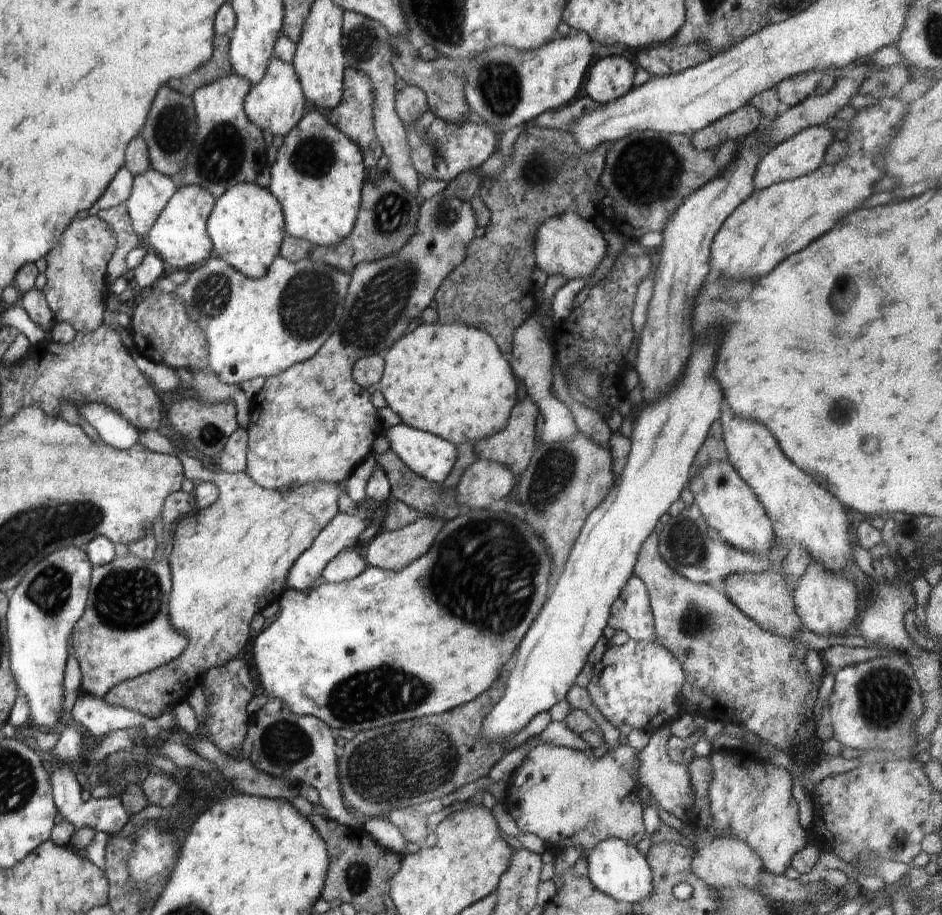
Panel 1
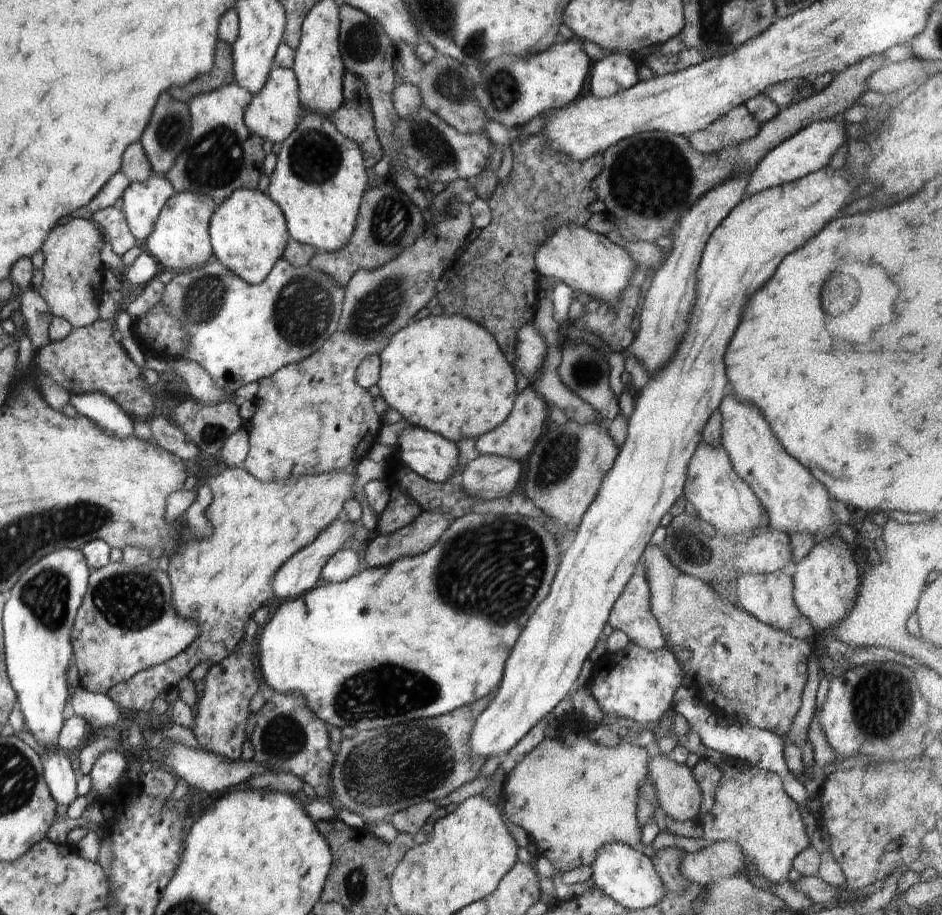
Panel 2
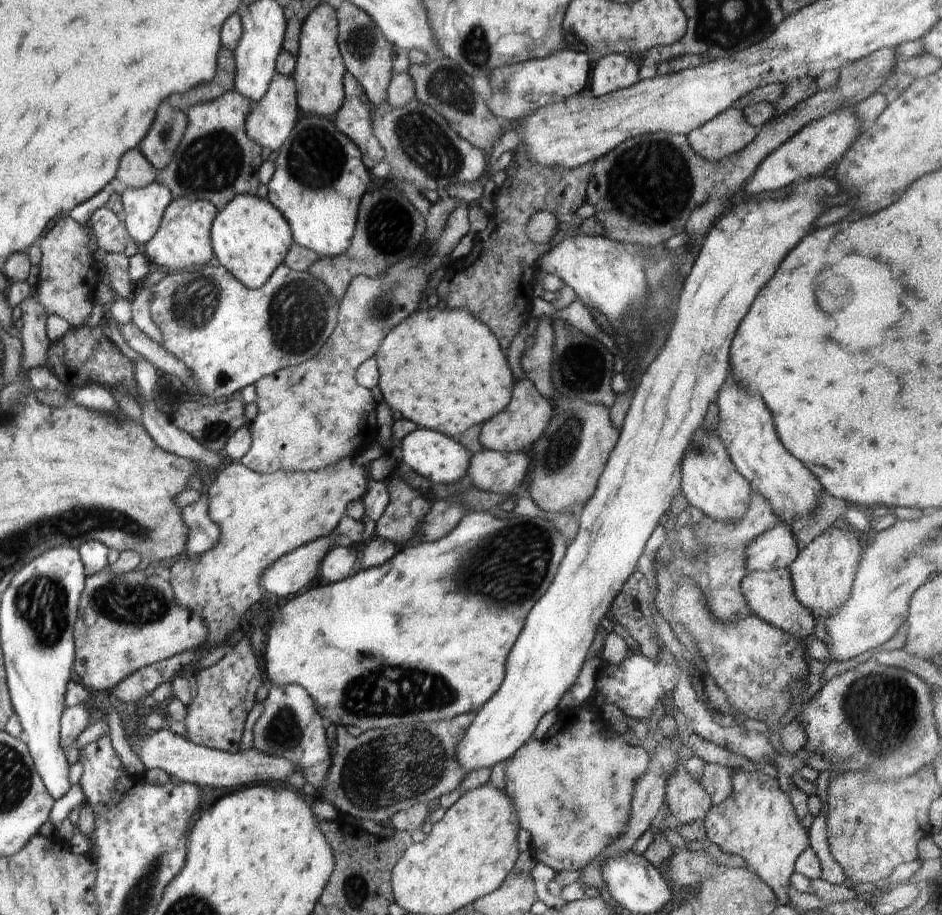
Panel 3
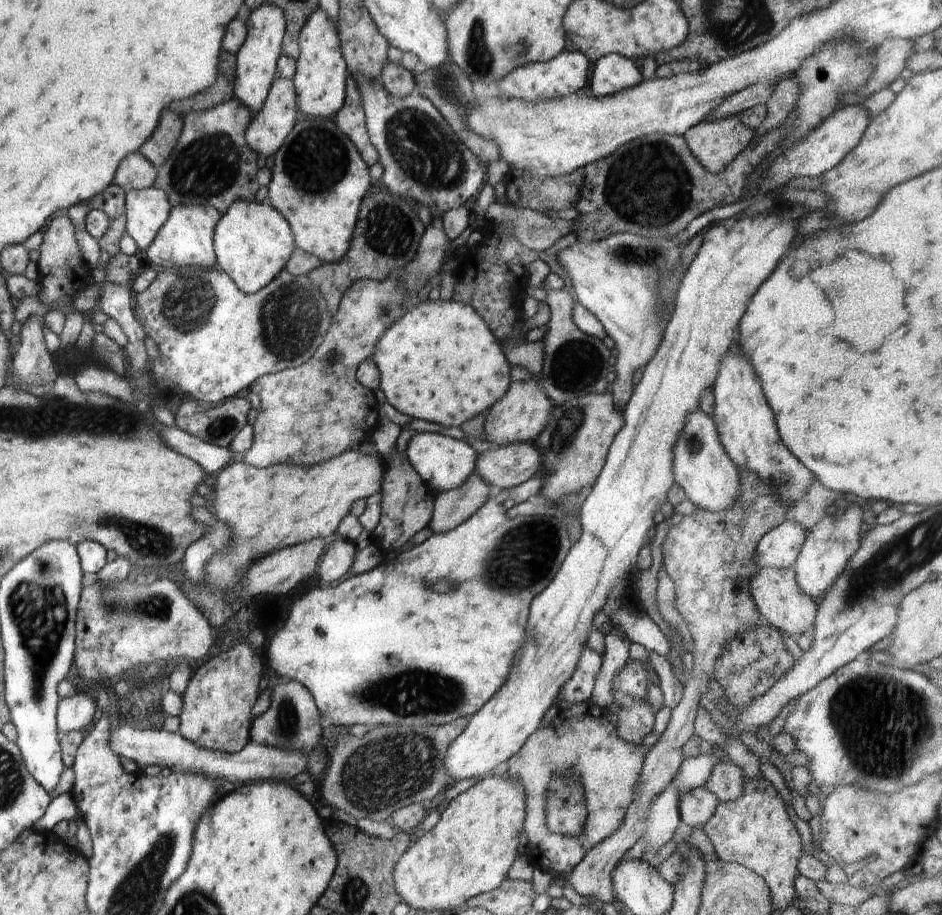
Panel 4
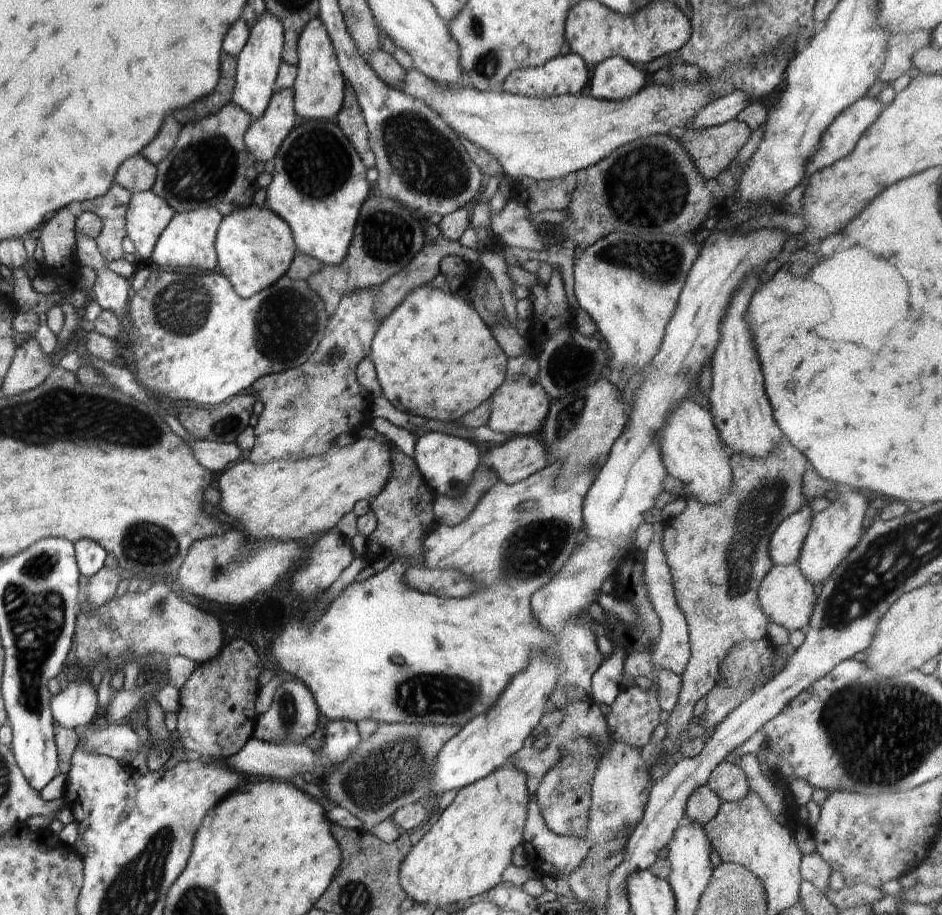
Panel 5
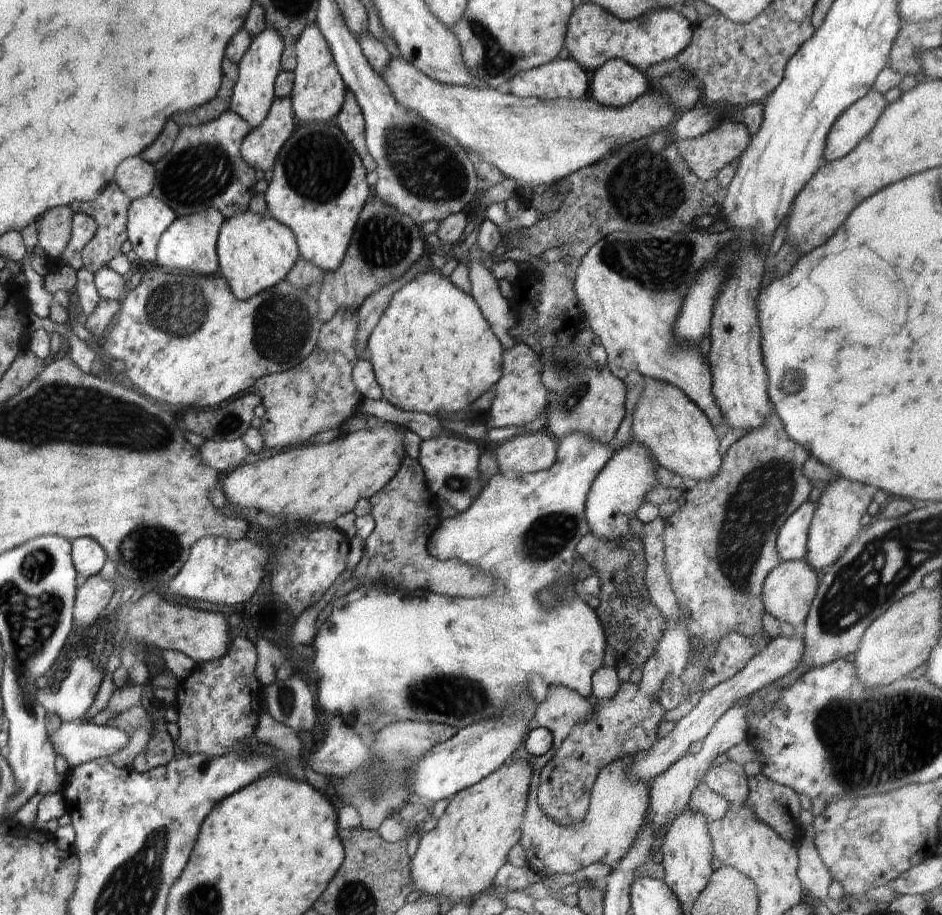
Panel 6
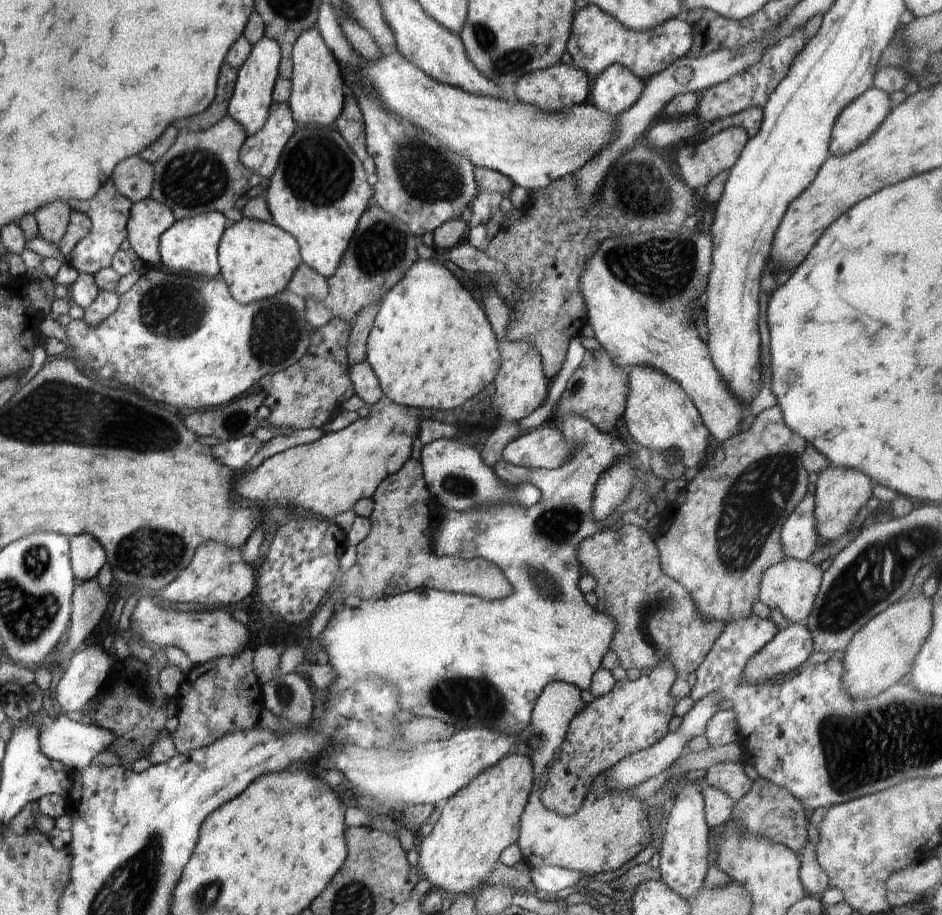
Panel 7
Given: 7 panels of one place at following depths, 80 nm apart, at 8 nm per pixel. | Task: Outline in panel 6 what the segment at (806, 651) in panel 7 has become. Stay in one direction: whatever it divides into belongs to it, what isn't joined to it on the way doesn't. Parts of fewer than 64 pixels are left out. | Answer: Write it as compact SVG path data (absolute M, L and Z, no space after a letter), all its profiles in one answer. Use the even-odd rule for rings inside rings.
M797 630L791 636L778 636L769 641L767 646L758 652L753 658L747 660L747 664L730 678L716 687L703 691L704 695L698 700L698 704L684 716L680 718L674 726L674 730L667 736L658 739L655 744L647 749L642 759L635 757L632 770L628 772L630 777L638 780L653 780L656 776L663 774L670 766L673 766L680 758L688 755L688 748L693 742L704 741L708 732L714 728L716 720L732 708L736 702L752 696L760 691L764 686L784 677L789 672L795 670L804 656L804 636L801 630Z

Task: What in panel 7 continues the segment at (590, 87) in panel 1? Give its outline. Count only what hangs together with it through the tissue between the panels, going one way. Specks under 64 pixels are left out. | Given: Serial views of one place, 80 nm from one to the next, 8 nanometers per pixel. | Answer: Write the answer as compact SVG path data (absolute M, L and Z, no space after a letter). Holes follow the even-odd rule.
M609 64L596 78L590 101L615 117L626 112L639 98L646 81L627 66Z

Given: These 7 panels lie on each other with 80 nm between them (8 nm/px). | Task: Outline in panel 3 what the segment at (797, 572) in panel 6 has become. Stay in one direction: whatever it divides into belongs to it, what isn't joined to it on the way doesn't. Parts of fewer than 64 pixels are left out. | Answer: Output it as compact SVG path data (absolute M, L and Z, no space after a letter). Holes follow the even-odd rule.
M788 568L771 571L747 571L741 580L741 593L746 601L747 608L771 624L791 634L799 642L813 637L816 620L809 608L802 606L794 594L792 577Z

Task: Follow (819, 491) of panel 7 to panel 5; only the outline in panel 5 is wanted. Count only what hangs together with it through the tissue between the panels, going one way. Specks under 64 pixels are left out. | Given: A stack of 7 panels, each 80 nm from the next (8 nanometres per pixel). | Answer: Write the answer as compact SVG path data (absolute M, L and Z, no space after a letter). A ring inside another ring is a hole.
M838 486L836 499L822 511L814 513L811 518L810 530L806 535L802 554L797 563L808 582L820 587L830 572L852 552L852 548L860 542L864 530L862 520L866 516L869 502L860 494L860 490L847 486Z

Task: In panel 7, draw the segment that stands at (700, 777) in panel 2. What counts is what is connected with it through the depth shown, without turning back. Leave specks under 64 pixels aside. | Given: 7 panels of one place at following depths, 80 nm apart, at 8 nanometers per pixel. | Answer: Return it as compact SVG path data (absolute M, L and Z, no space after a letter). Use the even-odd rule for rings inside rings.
M724 762L708 769L705 783L726 792L734 803L748 795L753 779L740 763Z

